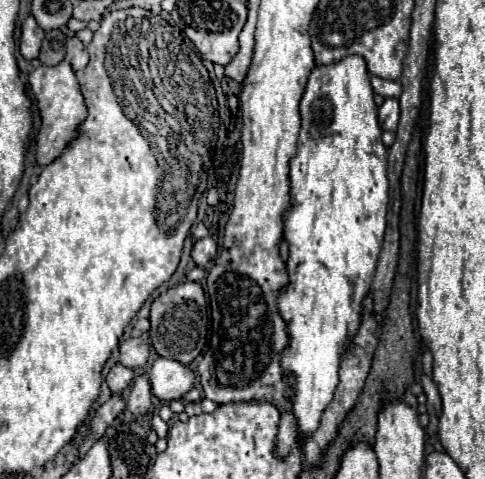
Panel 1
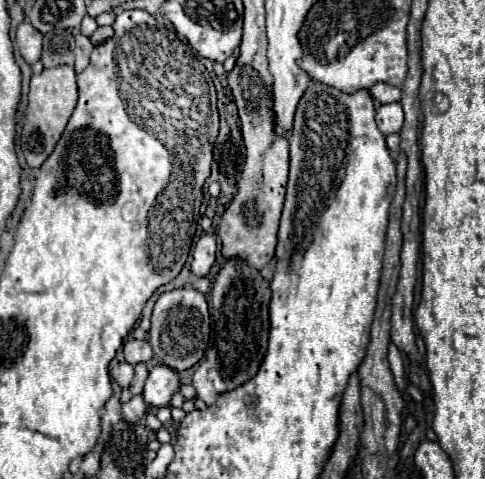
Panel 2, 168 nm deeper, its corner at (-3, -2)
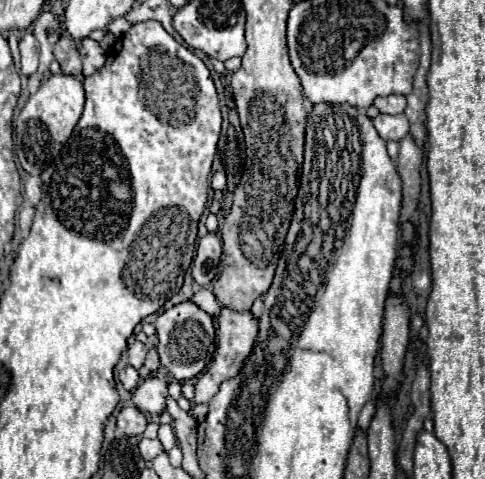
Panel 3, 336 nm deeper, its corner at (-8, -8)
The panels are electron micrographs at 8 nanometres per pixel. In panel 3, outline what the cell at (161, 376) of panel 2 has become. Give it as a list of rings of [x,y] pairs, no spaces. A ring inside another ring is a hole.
[[[152,376],[152,378],[142,380],[134,388],[134,392],[132,392],[132,404],[140,412],[160,414],[166,408],[166,396],[168,396],[166,382],[162,378],[158,378],[158,376]]]

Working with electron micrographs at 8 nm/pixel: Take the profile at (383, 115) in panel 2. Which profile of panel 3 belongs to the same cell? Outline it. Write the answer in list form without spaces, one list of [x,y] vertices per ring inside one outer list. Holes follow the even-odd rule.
[[[378,114],[374,120],[374,128],[384,140],[400,140],[402,136],[408,134],[408,118],[404,114]]]

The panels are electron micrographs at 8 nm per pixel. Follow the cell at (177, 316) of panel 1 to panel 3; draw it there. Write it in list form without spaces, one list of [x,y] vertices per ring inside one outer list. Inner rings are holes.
[[[182,302],[182,304],[162,312],[156,322],[156,334],[160,340],[158,354],[162,360],[162,366],[166,366],[168,372],[180,382],[198,376],[206,368],[206,364],[210,362],[210,358],[216,350],[212,318],[192,302]]]

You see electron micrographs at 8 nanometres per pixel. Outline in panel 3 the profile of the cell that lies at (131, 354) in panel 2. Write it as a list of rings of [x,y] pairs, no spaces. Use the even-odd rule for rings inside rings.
[[[134,340],[134,342],[128,346],[128,362],[130,362],[130,364],[136,368],[136,370],[138,370],[138,368],[144,364],[146,352],[148,352],[146,344],[142,344],[142,342]]]

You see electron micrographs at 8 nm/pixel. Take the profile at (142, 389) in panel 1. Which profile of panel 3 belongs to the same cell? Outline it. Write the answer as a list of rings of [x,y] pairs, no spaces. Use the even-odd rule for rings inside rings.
[[[134,406],[122,408],[120,414],[116,416],[116,426],[126,436],[142,436],[146,430],[146,422],[148,422],[146,416]]]

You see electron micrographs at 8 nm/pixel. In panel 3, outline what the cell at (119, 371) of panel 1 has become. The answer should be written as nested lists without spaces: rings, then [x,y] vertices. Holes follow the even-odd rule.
[[[126,366],[124,370],[120,370],[120,372],[118,372],[118,378],[120,378],[120,382],[122,382],[122,386],[124,386],[126,390],[134,390],[134,388],[138,386],[138,382],[140,382],[138,370],[132,368],[132,366]]]

